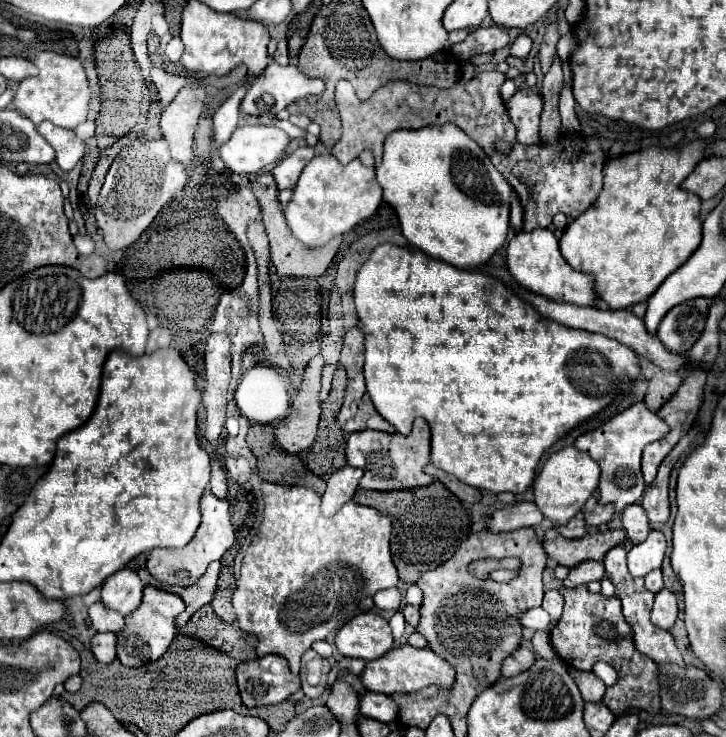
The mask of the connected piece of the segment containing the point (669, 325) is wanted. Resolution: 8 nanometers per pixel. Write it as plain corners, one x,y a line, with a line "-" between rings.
707,298
687,300
673,306
659,324
657,336
671,352
687,352
705,328
709,312

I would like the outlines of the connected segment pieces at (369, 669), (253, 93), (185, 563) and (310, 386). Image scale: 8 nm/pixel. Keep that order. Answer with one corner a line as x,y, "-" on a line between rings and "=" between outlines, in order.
409,644
389,650
385,656
375,658
365,664
359,680
369,692
381,692
381,694
393,694
393,692
415,692
429,684
441,684
449,688
455,680
455,670
435,652
429,652
429,648
413,648
=
271,62
269,68
251,84
249,92
245,94
241,102
241,110
245,114
277,114
279,110
287,108
291,102
307,96
307,94
321,94
323,92
323,82
321,80
311,80
307,78
297,66
279,66
277,62
=
205,492
201,498
201,526
193,540
183,548
165,548
165,550
153,550
147,558
147,570
153,578
157,578
163,584
175,584
175,586
187,586
193,584
199,576
205,574
207,566
213,560
221,560
223,554
233,546
235,542
235,528
231,524
231,512
229,502
225,498
217,498
213,492
=
315,356
305,370
299,392
295,394
289,414
275,428
275,438
283,450
299,454
315,442
317,424
319,424
319,390
321,390
321,370
325,360

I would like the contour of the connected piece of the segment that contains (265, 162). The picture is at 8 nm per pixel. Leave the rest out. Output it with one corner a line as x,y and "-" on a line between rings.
239,126
231,138
221,146
221,160
225,168
245,174
257,174
263,168
281,160
289,136
275,126

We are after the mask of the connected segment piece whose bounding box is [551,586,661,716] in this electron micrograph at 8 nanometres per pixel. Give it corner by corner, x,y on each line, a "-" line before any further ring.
587,586
579,588
561,588
559,590
565,598
565,608
561,620
551,630
551,644
557,656
575,670
591,670
597,662
607,662
617,670
617,682
607,688
605,704
611,708
615,716
621,716
629,710
645,710
651,714
661,712
661,698
659,698
659,672
653,660
641,656
633,644
631,626
625,622
621,614
621,604
617,596
603,596
591,594

